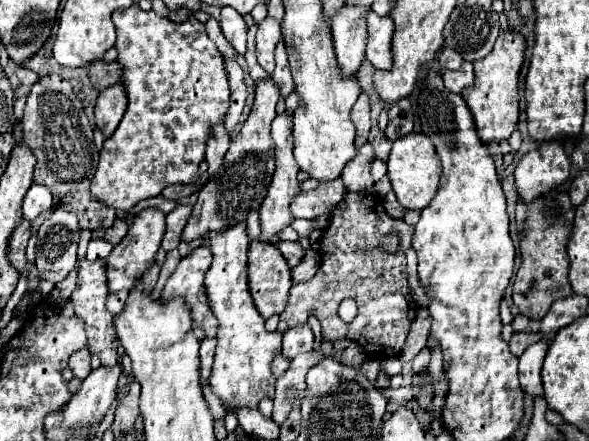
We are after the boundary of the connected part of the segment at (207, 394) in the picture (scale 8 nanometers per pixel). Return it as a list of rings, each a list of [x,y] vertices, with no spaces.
[[[209,384],[203,389],[203,394],[204,398],[206,398],[206,402],[208,402],[208,408],[210,408],[210,414],[212,414],[214,422],[220,422],[220,420],[228,414],[226,408],[222,408],[222,402],[218,400],[218,396],[214,396]]]

